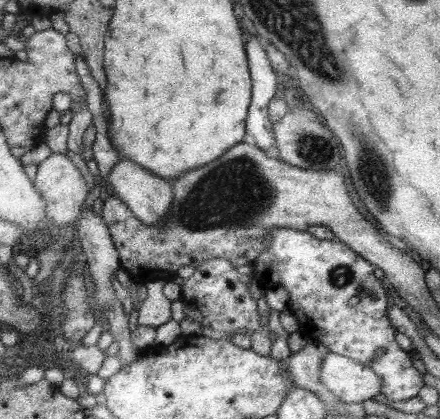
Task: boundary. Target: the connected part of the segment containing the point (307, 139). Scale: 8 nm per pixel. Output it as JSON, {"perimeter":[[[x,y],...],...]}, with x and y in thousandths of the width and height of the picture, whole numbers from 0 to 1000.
{"perimeter":[[[659,258],[639,279],[639,286],[618,294],[625,351],[639,375],[639,384],[684,403],[736,408],[775,408],[784,399],[775,351],[757,332],[757,322],[734,303],[716,265]]]}

